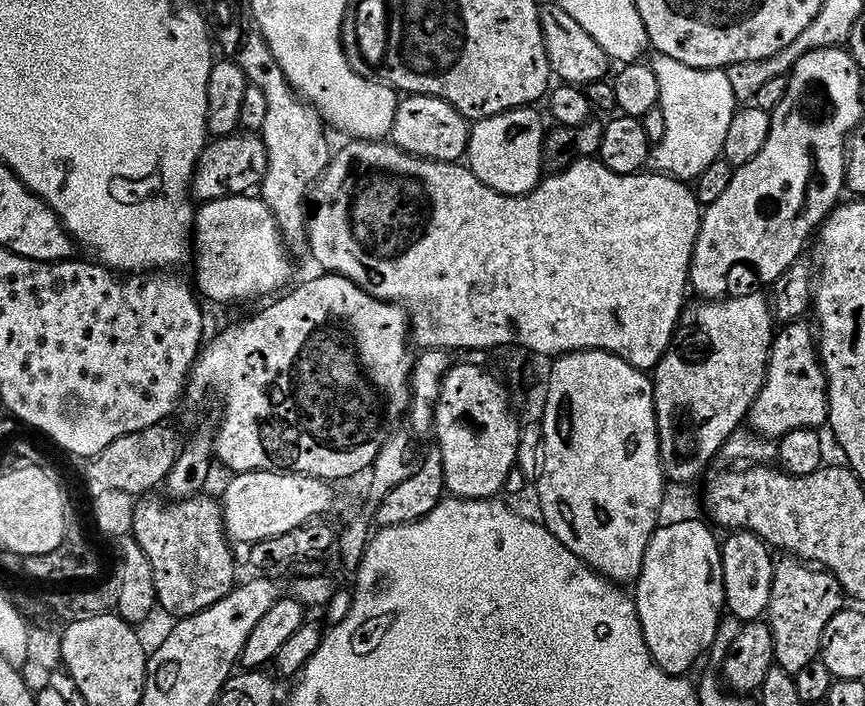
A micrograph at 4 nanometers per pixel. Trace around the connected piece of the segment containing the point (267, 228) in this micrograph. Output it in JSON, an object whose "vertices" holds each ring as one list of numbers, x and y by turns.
{"vertices":[[252,194,226,196,201,203,195,209,194,284,199,295,209,296,214,304,248,300,258,294,264,296,289,285,292,272,288,269,288,247,274,214,263,199,256,198]]}

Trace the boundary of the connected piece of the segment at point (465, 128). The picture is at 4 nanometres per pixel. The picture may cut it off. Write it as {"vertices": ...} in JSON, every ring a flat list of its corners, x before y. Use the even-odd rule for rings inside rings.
{"vertices":[[405,95,396,105,391,143,401,152,437,162,456,162,468,151,469,121,463,112,441,96]]}

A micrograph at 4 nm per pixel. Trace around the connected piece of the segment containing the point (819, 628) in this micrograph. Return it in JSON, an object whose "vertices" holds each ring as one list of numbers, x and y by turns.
{"vertices":[[784,564,780,576,774,576,772,602,770,605,770,627,775,640,774,660,785,671,795,674,813,663,818,656,818,648,826,626,845,607,846,593,843,586,828,576,816,576,808,568,796,568,796,564]]}

